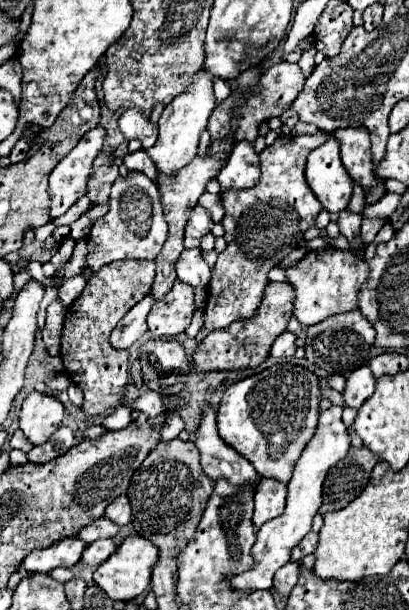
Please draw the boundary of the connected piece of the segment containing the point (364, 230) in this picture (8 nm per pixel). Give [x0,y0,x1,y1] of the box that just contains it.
[361,219,385,243]

